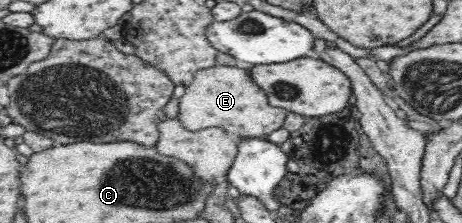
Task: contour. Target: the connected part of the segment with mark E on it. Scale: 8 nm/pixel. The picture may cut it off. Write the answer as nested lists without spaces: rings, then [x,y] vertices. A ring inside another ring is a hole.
[[[216,63],[195,73],[192,83],[179,99],[176,118],[189,132],[217,127],[238,136],[239,141],[246,138],[266,140],[270,133],[283,127],[288,112],[268,104],[266,92],[248,78],[246,66],[230,67]]]

